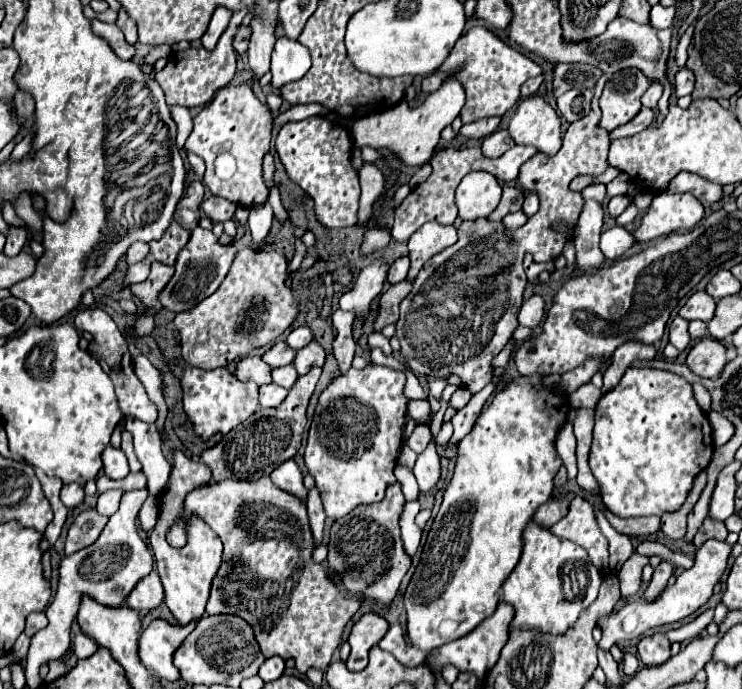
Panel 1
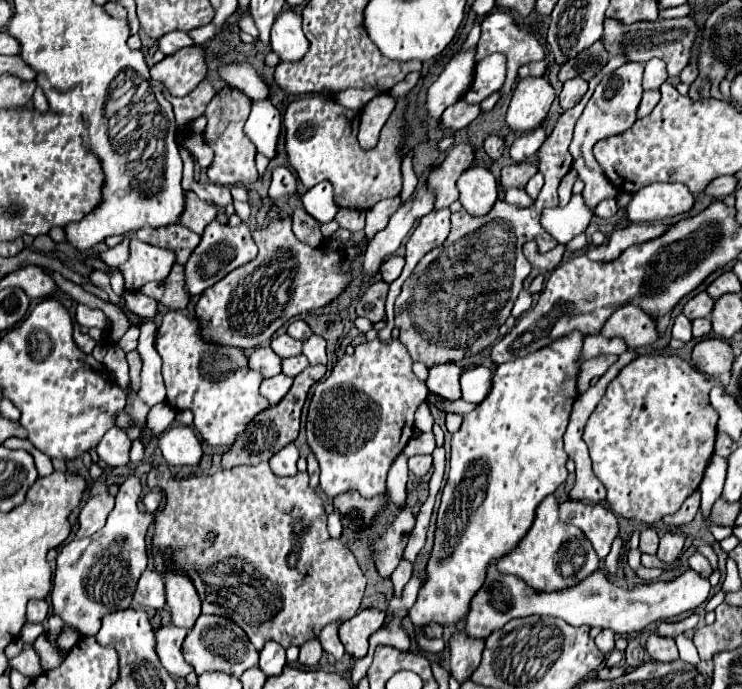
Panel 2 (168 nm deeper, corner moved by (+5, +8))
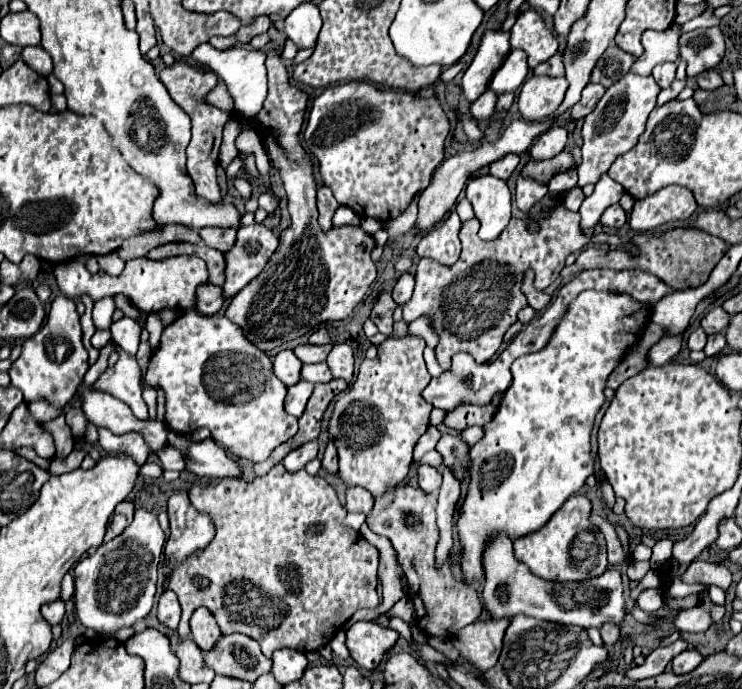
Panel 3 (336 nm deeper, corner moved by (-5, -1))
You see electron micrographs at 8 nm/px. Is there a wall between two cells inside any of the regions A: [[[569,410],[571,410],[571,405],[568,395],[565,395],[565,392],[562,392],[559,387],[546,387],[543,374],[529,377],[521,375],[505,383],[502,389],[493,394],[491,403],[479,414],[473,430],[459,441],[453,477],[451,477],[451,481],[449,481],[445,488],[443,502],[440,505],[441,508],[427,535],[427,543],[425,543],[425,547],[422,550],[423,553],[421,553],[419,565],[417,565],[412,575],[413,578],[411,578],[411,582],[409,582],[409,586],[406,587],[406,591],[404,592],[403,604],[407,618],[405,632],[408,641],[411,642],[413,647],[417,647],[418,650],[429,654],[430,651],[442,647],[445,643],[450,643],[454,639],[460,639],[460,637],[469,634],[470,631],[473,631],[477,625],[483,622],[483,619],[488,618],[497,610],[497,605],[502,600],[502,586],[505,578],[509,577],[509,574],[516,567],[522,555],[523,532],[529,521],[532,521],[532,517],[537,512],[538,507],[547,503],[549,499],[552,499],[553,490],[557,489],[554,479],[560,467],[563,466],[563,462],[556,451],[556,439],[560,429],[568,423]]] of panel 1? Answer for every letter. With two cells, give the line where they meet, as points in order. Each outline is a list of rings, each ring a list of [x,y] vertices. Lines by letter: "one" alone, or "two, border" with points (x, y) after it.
A: one

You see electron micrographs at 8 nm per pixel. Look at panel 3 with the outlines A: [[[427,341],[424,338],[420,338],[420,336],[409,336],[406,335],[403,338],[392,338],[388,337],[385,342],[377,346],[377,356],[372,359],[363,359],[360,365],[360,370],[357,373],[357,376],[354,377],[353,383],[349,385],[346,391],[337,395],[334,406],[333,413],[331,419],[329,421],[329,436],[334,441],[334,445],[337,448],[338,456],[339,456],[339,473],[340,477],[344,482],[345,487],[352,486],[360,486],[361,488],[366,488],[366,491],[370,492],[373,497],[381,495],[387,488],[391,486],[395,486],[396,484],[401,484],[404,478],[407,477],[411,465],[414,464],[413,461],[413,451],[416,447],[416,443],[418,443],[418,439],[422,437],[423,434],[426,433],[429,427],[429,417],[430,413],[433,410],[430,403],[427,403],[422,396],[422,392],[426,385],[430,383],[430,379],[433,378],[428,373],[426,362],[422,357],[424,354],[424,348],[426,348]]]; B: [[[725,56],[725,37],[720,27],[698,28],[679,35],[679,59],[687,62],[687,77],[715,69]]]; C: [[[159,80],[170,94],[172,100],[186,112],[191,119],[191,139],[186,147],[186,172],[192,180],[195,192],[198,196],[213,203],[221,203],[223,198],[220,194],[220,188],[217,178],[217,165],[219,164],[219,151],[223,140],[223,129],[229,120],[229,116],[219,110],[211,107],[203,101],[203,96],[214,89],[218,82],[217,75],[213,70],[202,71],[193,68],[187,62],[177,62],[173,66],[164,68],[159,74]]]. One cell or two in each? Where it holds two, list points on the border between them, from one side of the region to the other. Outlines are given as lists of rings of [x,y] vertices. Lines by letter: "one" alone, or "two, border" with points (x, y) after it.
A: one
B: one
C: one

